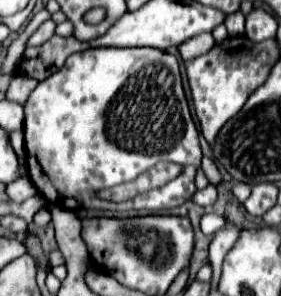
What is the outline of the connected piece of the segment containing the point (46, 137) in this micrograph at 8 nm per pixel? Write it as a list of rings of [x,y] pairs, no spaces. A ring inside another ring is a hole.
[[[96,47],[74,53],[66,59],[64,67],[58,69],[48,79],[40,81],[24,103],[24,133],[26,133],[26,167],[28,175],[38,189],[38,193],[48,199],[48,203],[58,203],[62,209],[94,209],[94,211],[166,211],[178,207],[194,195],[194,175],[200,167],[202,151],[198,143],[198,129],[192,121],[188,101],[182,89],[182,77],[178,59],[166,51],[156,51],[152,47],[136,49],[116,49],[116,47]],[[160,161],[172,161],[184,165],[184,173],[164,187],[150,189],[136,195],[124,203],[102,203],[96,197],[98,189],[110,189],[120,183],[134,181],[138,175],[148,171]]]

